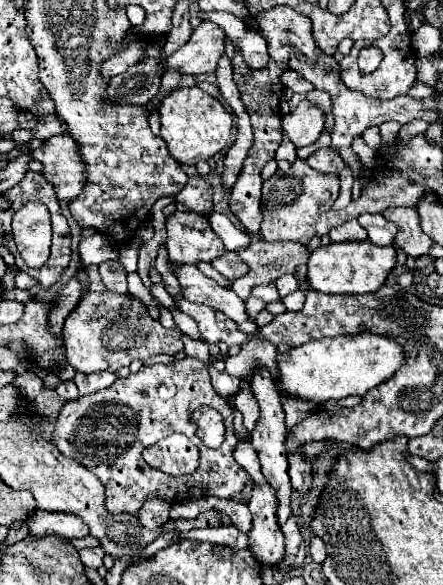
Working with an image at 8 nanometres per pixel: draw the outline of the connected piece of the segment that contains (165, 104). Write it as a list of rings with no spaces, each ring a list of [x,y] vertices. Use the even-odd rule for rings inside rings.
[[[197,86],[173,90],[169,96],[163,98],[159,114],[161,138],[167,142],[169,154],[179,164],[197,164],[201,160],[209,160],[231,142],[233,114],[217,98],[213,98]]]

